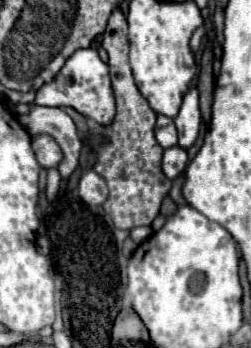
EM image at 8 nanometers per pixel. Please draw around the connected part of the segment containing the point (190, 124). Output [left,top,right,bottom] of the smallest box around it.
[175,88,201,150]

